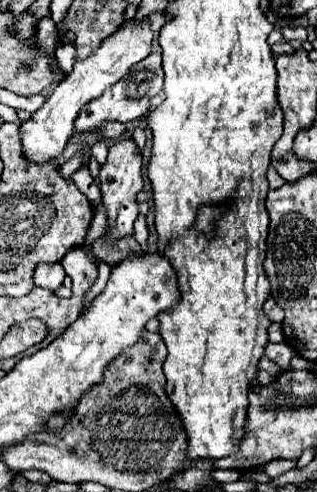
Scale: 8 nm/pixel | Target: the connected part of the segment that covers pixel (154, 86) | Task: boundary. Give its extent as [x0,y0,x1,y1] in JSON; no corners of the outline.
[76,51,164,133]

